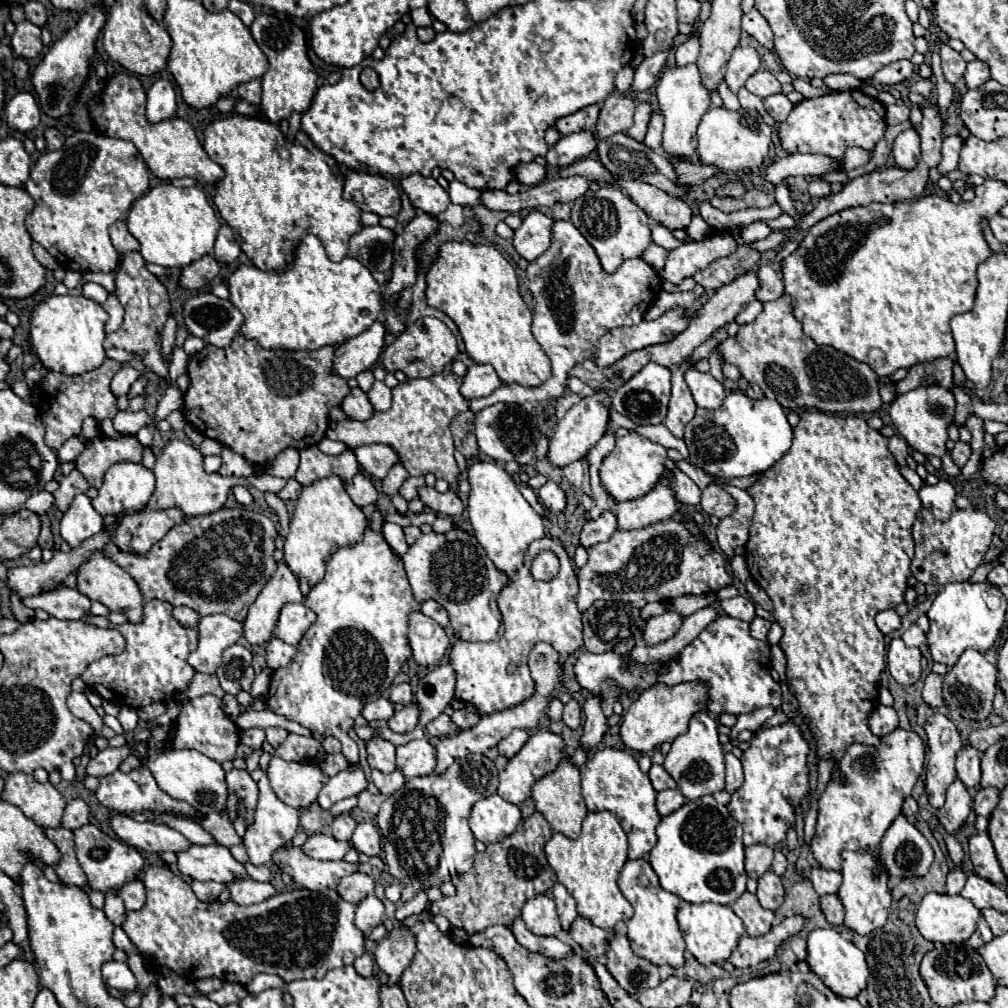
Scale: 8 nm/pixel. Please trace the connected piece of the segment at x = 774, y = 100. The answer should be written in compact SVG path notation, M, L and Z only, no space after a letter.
M777 93L777 95L771 95L765 99L765 109L775 119L775 123L781 123L787 119L789 111L793 109L793 103L783 93Z

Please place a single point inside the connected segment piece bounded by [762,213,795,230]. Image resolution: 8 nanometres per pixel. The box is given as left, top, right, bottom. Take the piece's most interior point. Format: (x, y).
(784, 221)

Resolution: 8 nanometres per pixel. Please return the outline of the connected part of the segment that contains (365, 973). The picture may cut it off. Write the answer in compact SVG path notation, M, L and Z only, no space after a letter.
M361 955L359 959L355 959L355 963L353 963L353 967L355 967L355 971L361 975L361 977L371 977L373 975L373 959L371 959L371 955Z

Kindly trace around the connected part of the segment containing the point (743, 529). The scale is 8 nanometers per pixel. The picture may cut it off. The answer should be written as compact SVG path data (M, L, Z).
M721 483L721 487L737 501L735 513L721 519L721 523L717 525L717 543L723 549L723 553L727 553L731 557L735 547L747 545L749 525L751 525L751 519L753 519L755 503L753 503L753 499L749 497L749 493L745 489L725 485L725 483Z

